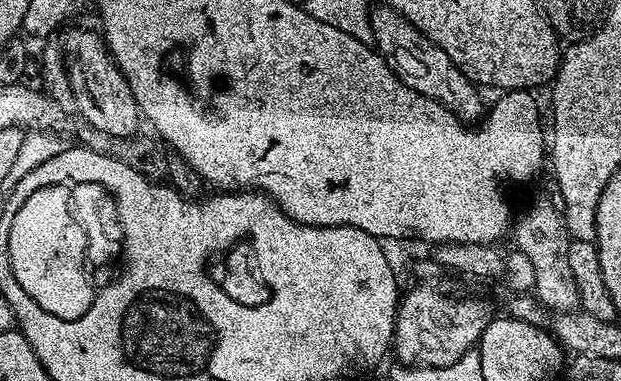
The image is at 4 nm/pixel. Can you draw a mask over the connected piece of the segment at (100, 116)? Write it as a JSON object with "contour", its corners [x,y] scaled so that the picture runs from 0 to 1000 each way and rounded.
{"contour":[[[118,73],[105,94],[101,144],[111,202],[111,252],[142,333],[190,354],[192,362],[217,357],[227,336],[225,325],[230,325],[227,281],[217,268],[208,207],[176,144],[167,102],[151,84],[142,84],[137,73]]]}

